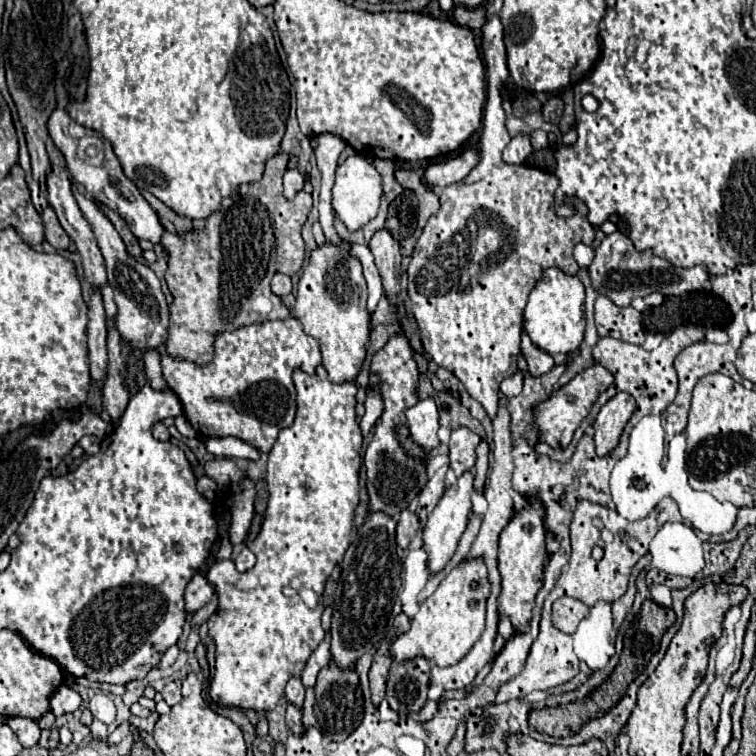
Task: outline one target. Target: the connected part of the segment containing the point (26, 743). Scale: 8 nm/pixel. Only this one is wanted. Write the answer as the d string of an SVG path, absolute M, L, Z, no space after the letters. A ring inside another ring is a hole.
M9 717L7 725L15 731L15 735L19 737L23 747L35 747L39 743L41 729L39 729L39 725L35 721L25 719L25 717Z

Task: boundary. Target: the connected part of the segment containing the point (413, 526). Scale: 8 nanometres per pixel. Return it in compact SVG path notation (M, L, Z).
M403 509L401 511L401 519L397 523L397 543L405 549L411 543L411 539L417 535L419 527L421 527L419 525L419 517L413 511Z

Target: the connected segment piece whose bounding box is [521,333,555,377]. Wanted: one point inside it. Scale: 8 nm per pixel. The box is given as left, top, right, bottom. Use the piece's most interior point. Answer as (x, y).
(539, 362)

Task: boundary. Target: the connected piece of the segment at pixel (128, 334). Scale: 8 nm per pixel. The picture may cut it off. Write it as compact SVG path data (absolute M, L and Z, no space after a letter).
M73 185L73 195L79 203L79 209L83 211L85 219L91 223L97 245L105 257L105 267L107 267L107 281L115 291L115 305L117 305L117 317L115 317L115 327L121 333L123 341L127 341L131 347L149 351L157 349L165 343L167 339L167 327L169 327L169 305L165 301L165 295L161 291L161 283L157 275L145 265L137 263L125 249L119 233L111 225L111 221L103 215L99 205L77 185Z

